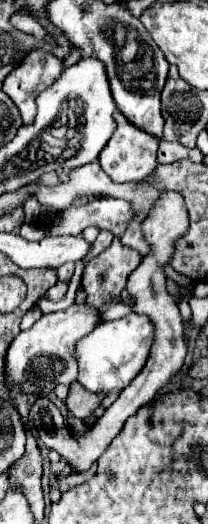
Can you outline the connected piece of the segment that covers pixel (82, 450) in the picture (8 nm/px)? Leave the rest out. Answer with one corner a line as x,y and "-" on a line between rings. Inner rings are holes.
161,192
159,198
155,200
153,208
141,222
143,228
143,238
147,238
149,244
149,254
143,258
139,268
131,272
127,280
127,292
135,302
135,312
137,314
147,314
151,324
155,326
155,340
147,358
147,366
131,380
131,384
119,394
119,398
105,410
101,418
95,420
95,426
87,430
79,440
73,438
73,434
67,428
61,428
61,414
53,406
45,406
45,398
39,398
33,402
31,410
35,416
35,426
39,432
39,440
43,446
49,450
55,450
73,472
87,472
93,462
99,460
99,456
111,446
111,440
121,432
125,420
135,414
141,406
153,400
153,396
175,376
185,360
185,340
183,340
183,320
179,314
179,308
175,300
167,292
167,276
165,276
165,266
171,264
171,256
175,252
175,242
187,234
189,228
189,216
187,216
187,206
183,206
183,196
179,192

